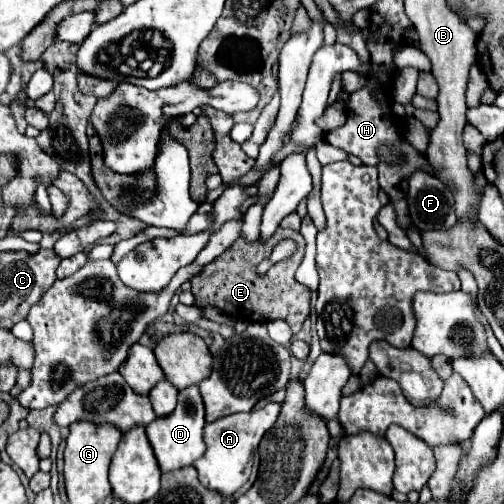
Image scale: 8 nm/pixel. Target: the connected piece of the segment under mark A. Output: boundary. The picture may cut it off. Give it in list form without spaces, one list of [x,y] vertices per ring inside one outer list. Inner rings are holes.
[[[268,403],[258,411],[248,413],[234,413],[226,415],[214,423],[206,423],[204,427],[204,443],[206,453],[194,463],[200,483],[212,491],[218,491],[224,497],[230,497],[236,489],[240,489],[250,477],[250,457],[258,443],[262,441],[264,433],[276,423],[280,403]]]

